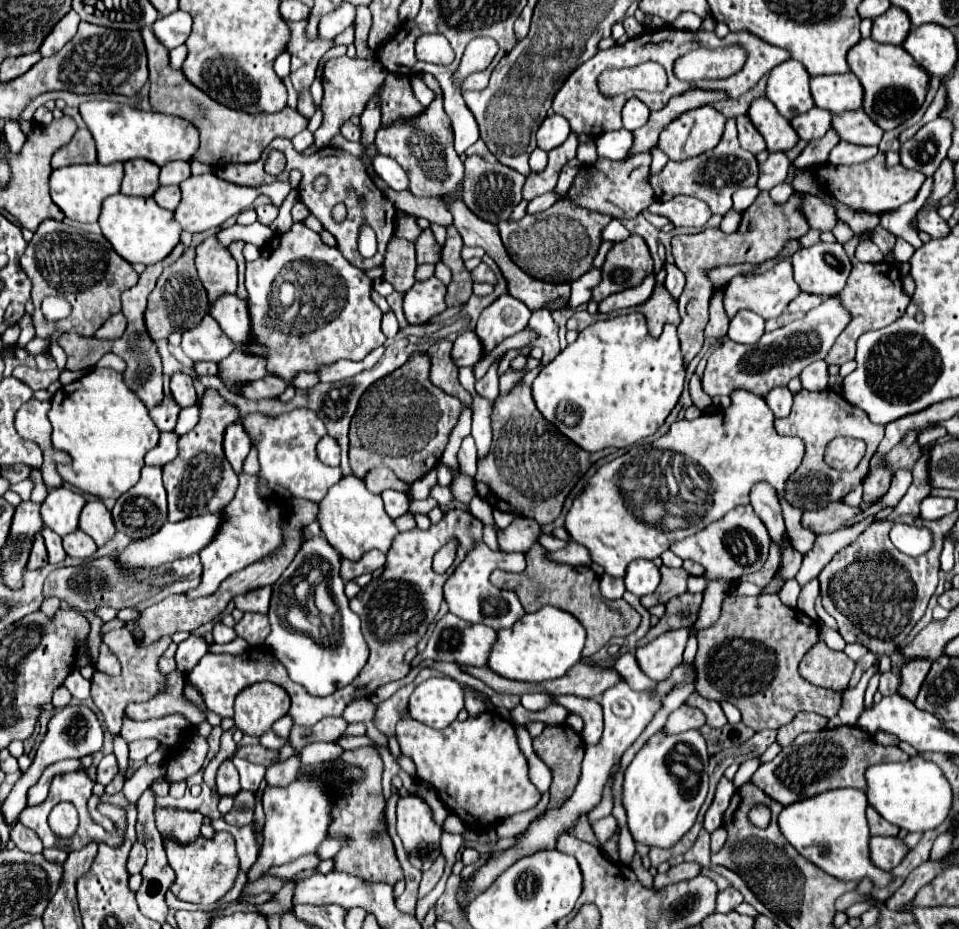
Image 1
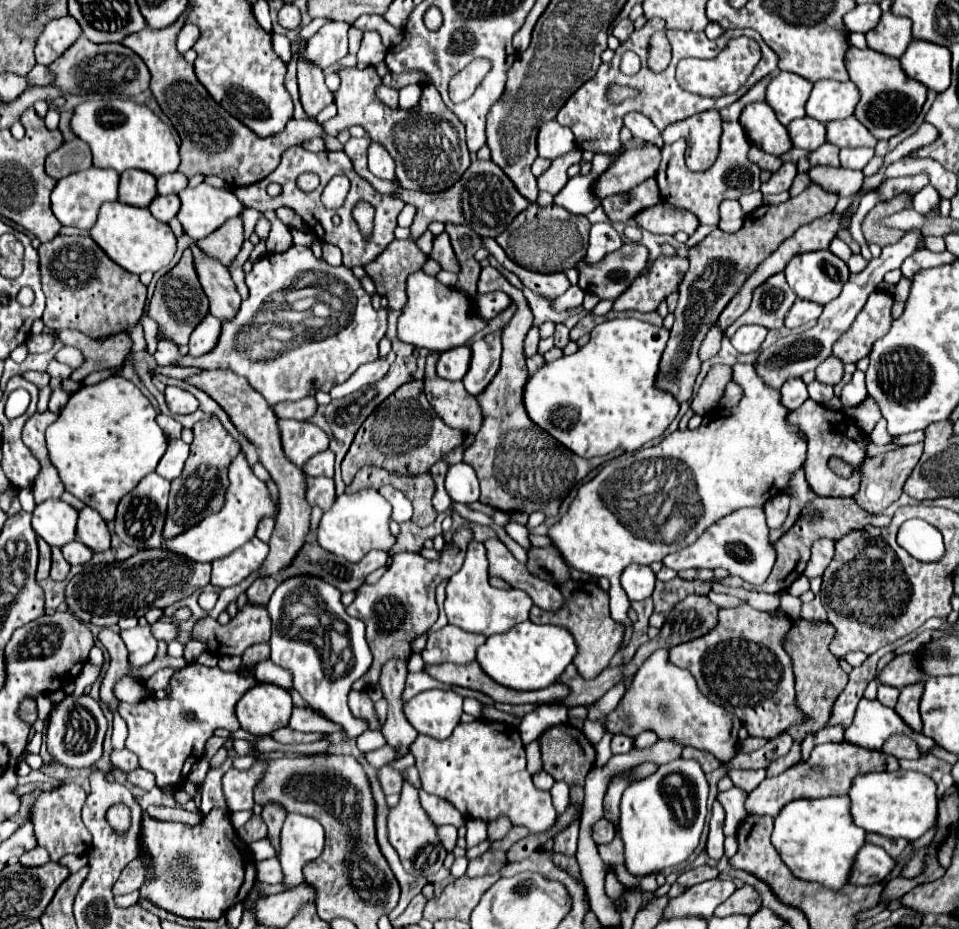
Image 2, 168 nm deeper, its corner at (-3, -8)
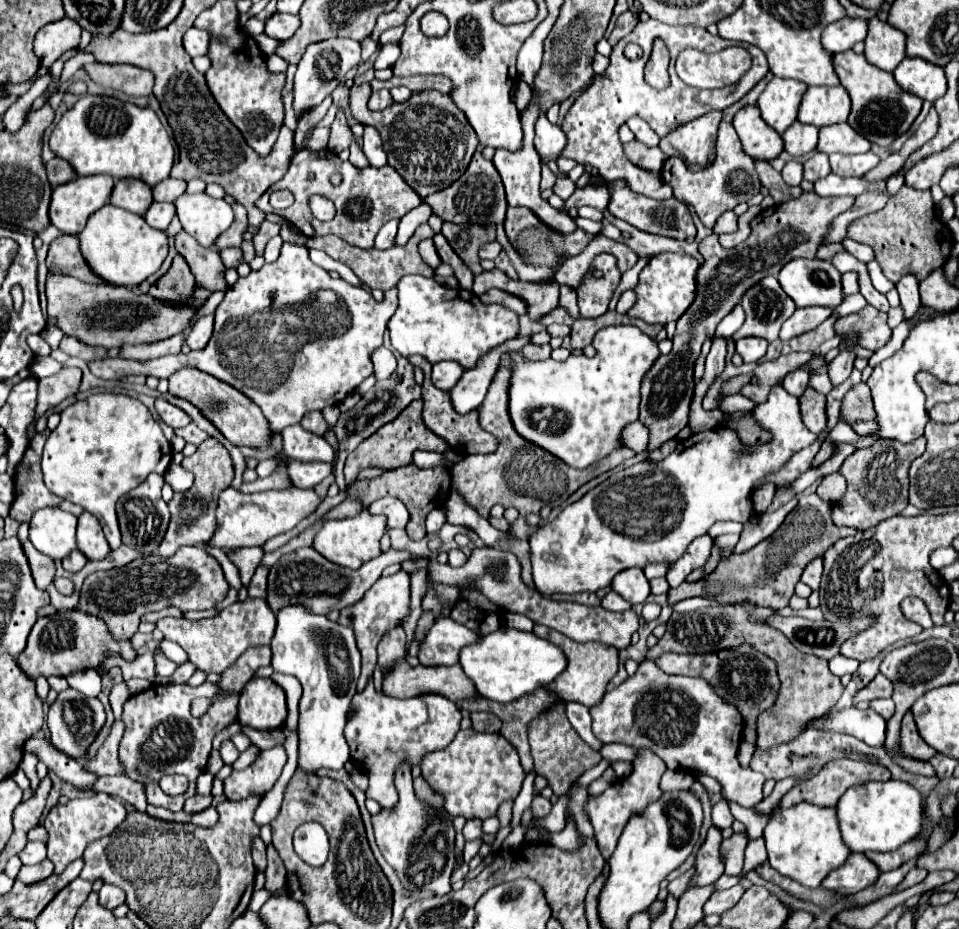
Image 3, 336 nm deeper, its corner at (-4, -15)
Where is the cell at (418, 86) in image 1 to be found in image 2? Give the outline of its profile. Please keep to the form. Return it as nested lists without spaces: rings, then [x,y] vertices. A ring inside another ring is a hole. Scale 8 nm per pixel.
[[[419,83],[403,87],[399,91],[399,107],[401,109],[415,109],[415,105],[419,105],[419,101],[421,101],[421,93],[423,93],[423,87]]]

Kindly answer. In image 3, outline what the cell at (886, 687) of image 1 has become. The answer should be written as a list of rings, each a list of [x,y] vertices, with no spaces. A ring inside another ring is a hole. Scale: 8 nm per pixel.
[[[890,698],[888,700],[872,700],[870,702],[870,708],[876,710],[884,720],[890,720],[892,714],[894,714],[894,704],[892,704]]]

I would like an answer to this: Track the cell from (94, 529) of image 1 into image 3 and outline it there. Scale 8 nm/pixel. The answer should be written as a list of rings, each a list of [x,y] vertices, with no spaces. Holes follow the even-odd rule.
[[[82,512],[78,518],[78,550],[88,560],[104,560],[110,552],[102,526],[90,512]]]

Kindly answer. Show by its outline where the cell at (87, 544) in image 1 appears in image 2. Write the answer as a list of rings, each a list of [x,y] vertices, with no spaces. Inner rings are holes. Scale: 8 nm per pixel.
[[[71,541],[67,545],[61,547],[63,557],[71,563],[71,565],[83,565],[93,557],[93,551],[89,547],[85,547],[81,541]]]

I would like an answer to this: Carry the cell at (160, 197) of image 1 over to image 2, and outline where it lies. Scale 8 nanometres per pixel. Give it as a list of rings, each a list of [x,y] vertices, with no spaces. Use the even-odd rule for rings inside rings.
[[[159,195],[159,197],[155,197],[153,203],[149,205],[149,211],[151,211],[153,217],[157,217],[159,221],[169,223],[169,221],[177,215],[179,205],[181,205],[181,201],[179,201],[177,195],[167,195],[167,197],[161,197],[161,195]]]

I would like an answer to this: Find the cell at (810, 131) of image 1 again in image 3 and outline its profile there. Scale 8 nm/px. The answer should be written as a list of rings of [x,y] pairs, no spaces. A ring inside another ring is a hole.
[[[794,122],[784,134],[784,150],[792,156],[804,156],[816,150],[818,144],[818,128],[802,122]]]

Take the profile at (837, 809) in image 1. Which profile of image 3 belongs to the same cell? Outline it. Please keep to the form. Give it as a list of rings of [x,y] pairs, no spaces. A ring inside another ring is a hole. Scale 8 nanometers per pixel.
[[[808,802],[774,810],[764,828],[764,844],[770,866],[776,868],[782,876],[792,878],[806,888],[818,888],[824,876],[828,876],[830,870],[842,866],[850,854],[838,830],[836,810],[820,808]]]

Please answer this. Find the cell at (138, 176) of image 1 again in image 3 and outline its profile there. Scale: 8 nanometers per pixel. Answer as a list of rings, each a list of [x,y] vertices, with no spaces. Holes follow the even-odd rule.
[[[118,180],[110,196],[110,204],[140,216],[150,208],[152,200],[152,188],[142,180]]]

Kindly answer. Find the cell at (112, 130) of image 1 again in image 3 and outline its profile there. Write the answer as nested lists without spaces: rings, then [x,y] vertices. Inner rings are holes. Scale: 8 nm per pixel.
[[[82,96],[52,130],[50,150],[58,158],[70,162],[76,170],[76,176],[108,174],[114,180],[138,178],[150,186],[156,186],[170,176],[175,157],[175,146],[152,108],[140,108],[136,104],[128,104],[110,96]]]

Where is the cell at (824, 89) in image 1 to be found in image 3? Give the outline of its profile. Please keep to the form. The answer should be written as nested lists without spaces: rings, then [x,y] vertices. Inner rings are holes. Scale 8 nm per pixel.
[[[810,86],[798,108],[798,120],[812,126],[830,126],[844,122],[850,114],[850,96],[840,86]]]

